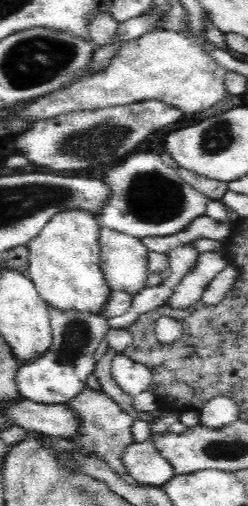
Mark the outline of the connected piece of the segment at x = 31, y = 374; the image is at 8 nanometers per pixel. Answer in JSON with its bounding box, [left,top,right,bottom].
[17,309,109,404]

